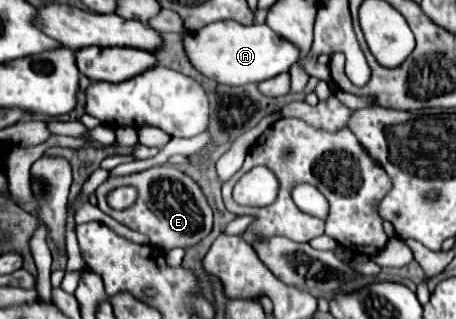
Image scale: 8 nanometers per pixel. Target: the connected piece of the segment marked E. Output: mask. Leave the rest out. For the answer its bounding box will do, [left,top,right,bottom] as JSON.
[95,164,213,252]

